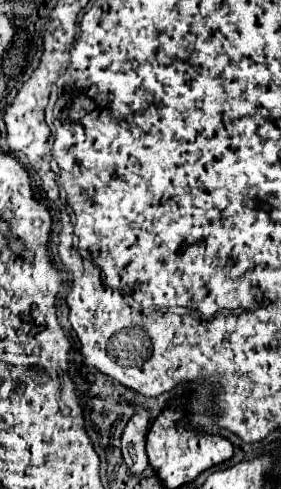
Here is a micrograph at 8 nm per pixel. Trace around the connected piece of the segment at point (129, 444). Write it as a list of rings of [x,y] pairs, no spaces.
[[[146,409],[132,415],[122,433],[122,455],[132,473],[140,473],[148,467],[148,455],[146,455],[148,427],[150,427],[150,411]]]

